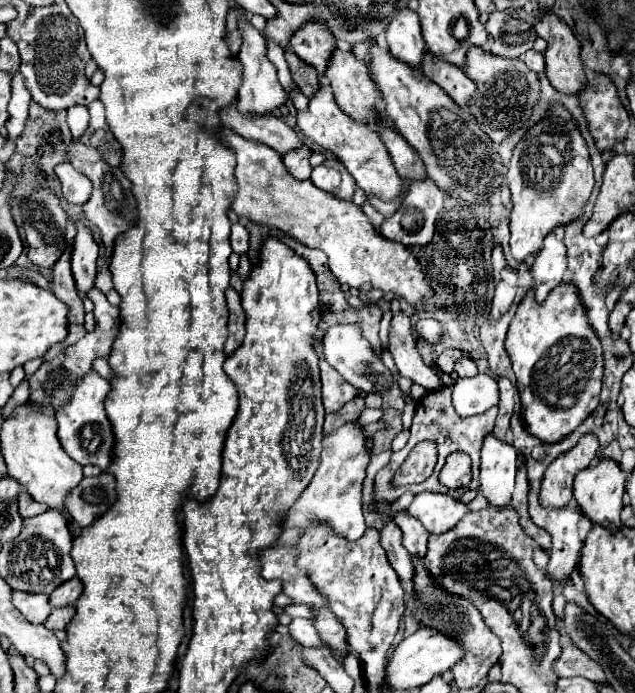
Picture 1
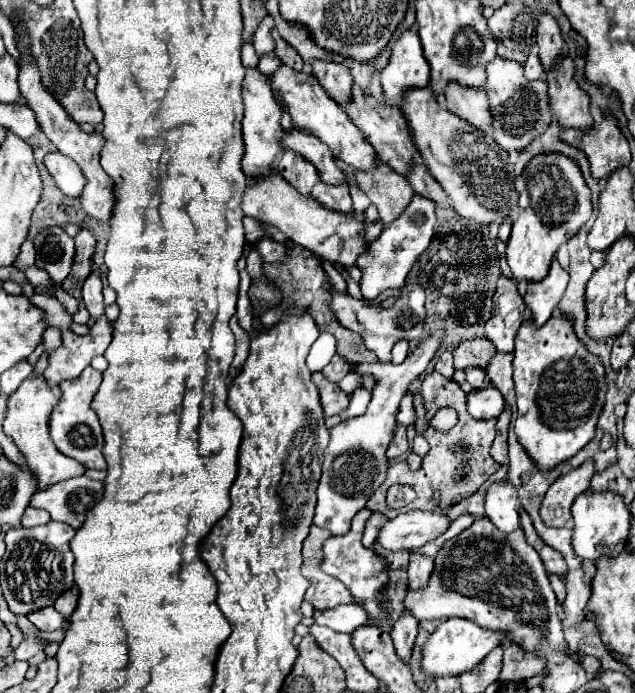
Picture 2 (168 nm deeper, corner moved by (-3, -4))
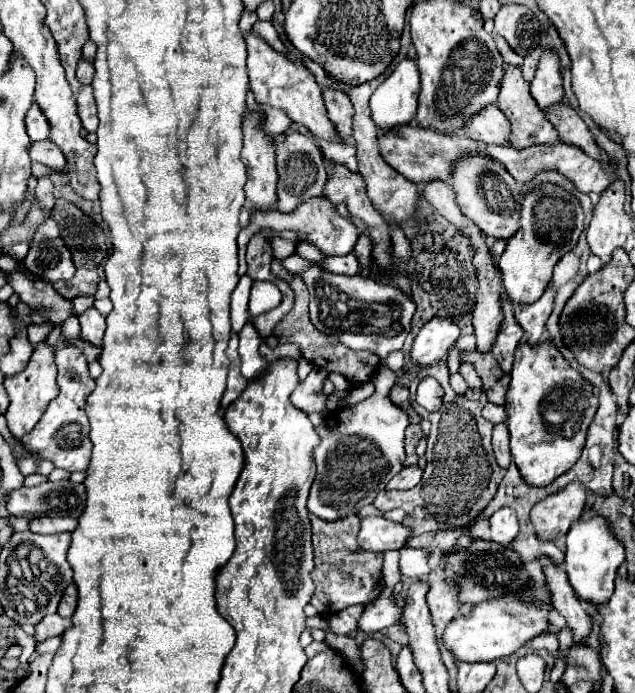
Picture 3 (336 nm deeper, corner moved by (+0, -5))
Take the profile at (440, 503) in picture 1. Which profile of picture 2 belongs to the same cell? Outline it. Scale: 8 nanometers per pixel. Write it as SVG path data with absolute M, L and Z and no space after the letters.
M407 511L389 519L377 535L377 543L387 551L421 547L447 531L449 519L429 511Z

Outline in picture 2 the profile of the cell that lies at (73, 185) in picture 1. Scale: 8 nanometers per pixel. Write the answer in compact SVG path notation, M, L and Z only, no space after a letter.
M53 151L45 155L45 167L65 195L71 197L81 195L81 187L85 187L85 177L81 177L81 171L77 163L73 163L73 159L69 159L59 151Z

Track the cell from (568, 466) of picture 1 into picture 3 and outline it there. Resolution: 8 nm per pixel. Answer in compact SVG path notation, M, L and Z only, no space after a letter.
M568 484L562 492L546 496L530 512L536 534L542 540L556 540L564 536L570 524L582 516L584 502L586 488L582 488L582 484Z

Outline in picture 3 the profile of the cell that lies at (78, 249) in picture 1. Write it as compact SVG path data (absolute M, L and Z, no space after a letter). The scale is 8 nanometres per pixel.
M92 306L92 308L88 308L86 312L82 312L82 314L78 316L78 320L80 320L80 326L82 326L82 336L84 336L88 342L100 346L100 344L102 344L104 330L106 330L106 318Z

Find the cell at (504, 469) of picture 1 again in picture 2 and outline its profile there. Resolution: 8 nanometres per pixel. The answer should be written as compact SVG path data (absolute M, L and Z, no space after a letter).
M507 481L493 483L487 493L485 513L499 531L513 533L519 527L517 491L513 491L513 487L509 487Z

